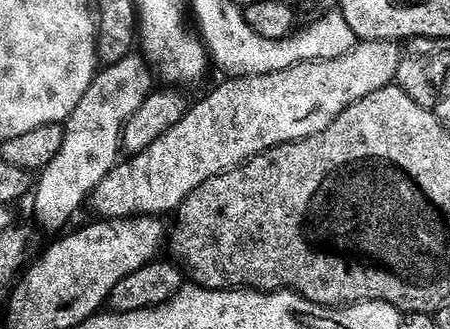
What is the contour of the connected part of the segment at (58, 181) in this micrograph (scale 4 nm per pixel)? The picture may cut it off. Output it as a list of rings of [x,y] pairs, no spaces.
[[[132,53],[116,64],[108,65],[100,70],[68,119],[64,143],[58,155],[42,170],[41,176],[43,177],[33,193],[35,217],[47,232],[57,233],[53,235],[62,234],[63,227],[80,209],[83,201],[86,202],[98,183],[116,168],[121,155],[125,124],[138,111],[153,89],[149,67],[144,60],[146,61],[144,56]]]

